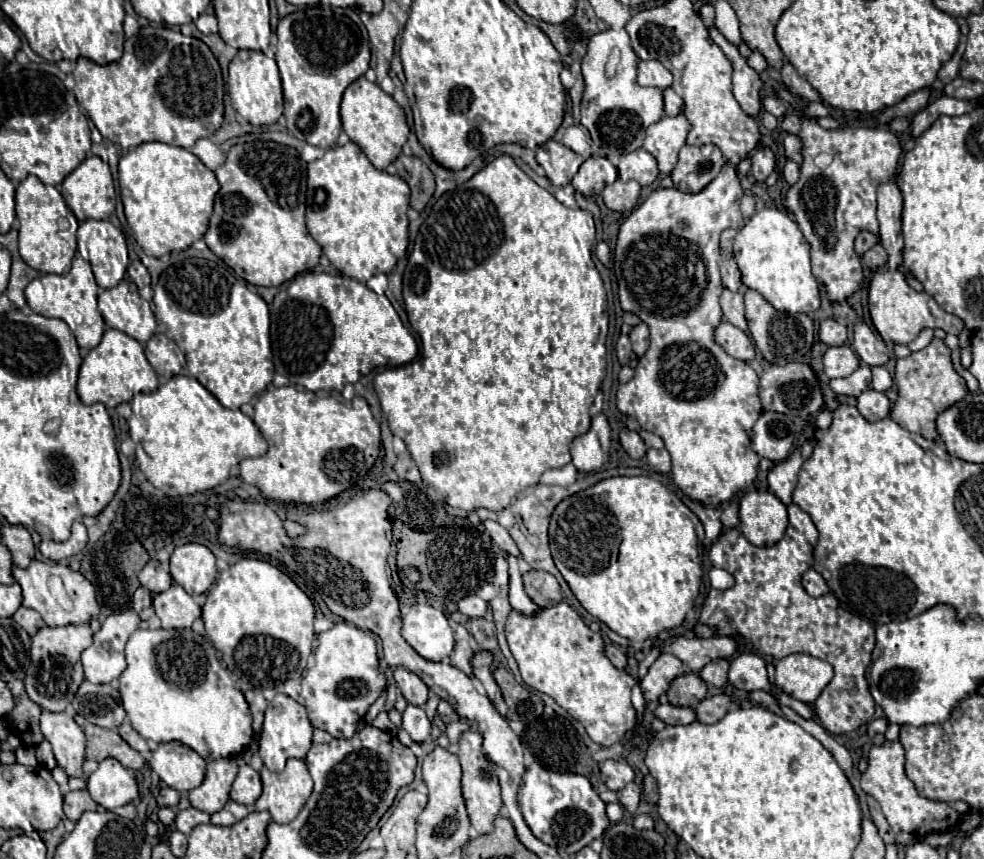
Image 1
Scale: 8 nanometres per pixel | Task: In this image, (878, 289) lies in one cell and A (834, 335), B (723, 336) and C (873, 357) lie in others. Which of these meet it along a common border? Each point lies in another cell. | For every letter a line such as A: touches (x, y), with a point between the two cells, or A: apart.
A: apart
B: apart
C: touches (883, 340)

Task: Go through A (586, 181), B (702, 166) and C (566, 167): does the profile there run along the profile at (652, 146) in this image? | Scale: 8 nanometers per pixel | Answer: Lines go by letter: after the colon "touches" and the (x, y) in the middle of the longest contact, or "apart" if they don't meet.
A: apart
B: touches (677, 159)
C: apart

